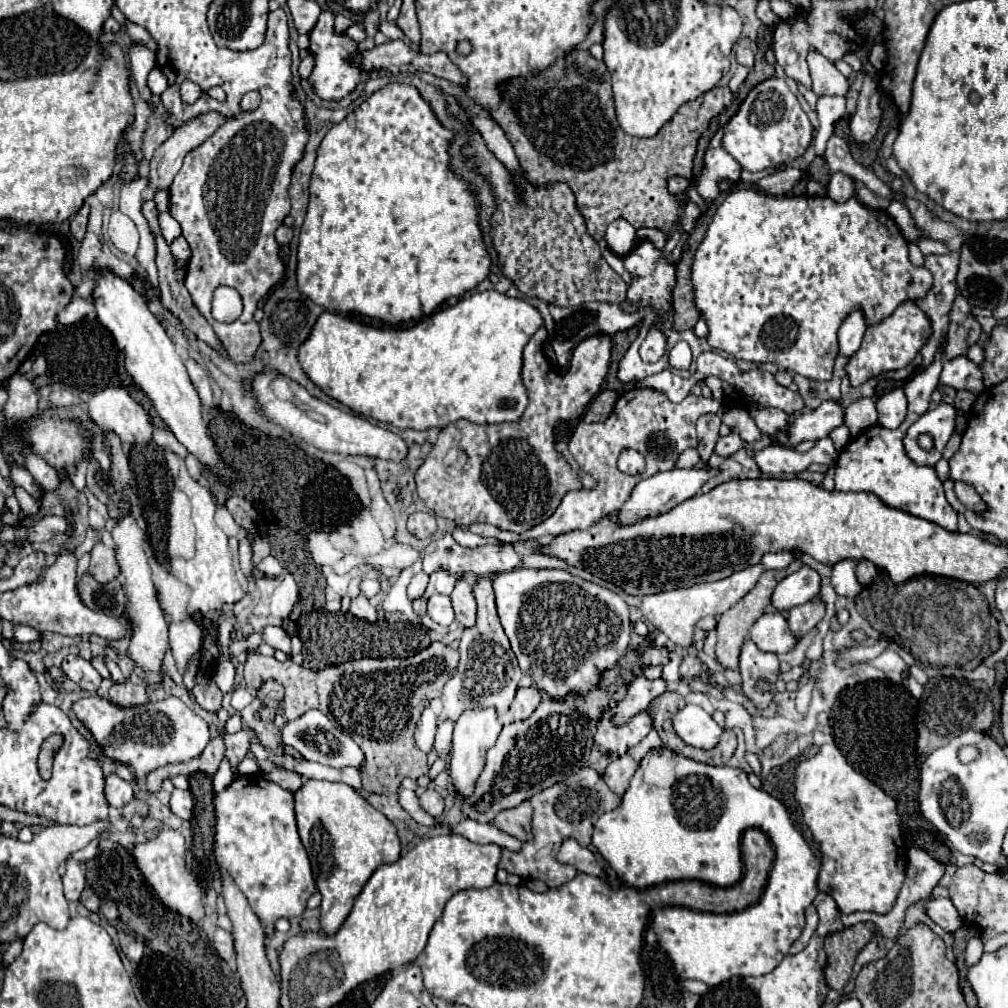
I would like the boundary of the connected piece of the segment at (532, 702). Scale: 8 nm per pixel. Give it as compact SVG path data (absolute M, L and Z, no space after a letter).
M520 687L514 701L512 701L514 717L528 719L540 701L542 701L542 693L536 687Z

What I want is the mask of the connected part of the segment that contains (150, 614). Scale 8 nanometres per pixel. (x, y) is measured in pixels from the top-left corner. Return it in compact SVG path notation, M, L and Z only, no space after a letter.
M120 503L120 509L124 511L122 519L116 523L112 537L116 541L116 559L120 563L120 571L124 575L124 589L126 595L130 599L128 603L128 617L134 623L134 635L130 637L130 657L136 665L136 673L150 685L150 687L158 687L162 681L162 671L160 671L160 663L164 657L164 651L168 647L168 623L164 619L164 613L158 605L156 599L156 589L150 577L150 567L148 567L148 559L144 555L142 549L142 531L138 529L138 523L132 515L128 515L128 505Z

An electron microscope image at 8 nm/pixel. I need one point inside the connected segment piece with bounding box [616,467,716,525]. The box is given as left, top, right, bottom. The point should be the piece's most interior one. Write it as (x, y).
(654, 496)

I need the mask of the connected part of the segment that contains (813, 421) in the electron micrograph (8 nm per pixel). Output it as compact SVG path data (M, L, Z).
M828 399L822 401L822 405L814 411L802 413L798 415L792 423L790 423L790 433L778 433L772 437L772 443L790 443L790 445L798 445L804 439L810 441L818 441L822 437L828 437L832 429L844 425L844 407L840 405L840 401Z

